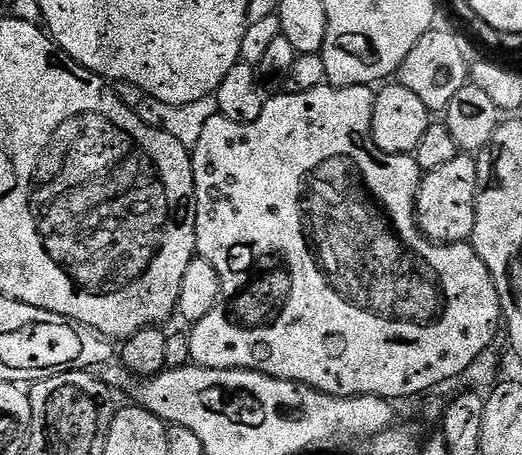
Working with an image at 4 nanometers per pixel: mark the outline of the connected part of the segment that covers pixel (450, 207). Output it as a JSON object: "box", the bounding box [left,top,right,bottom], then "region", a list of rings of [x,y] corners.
{"box":[416,152,481,244],"region":[[[459,152],[441,166],[428,169],[420,179],[419,192],[416,196],[416,225],[422,226],[432,241],[446,244],[468,241],[475,228],[476,200],[481,188],[479,184],[479,166],[472,153]]]}

